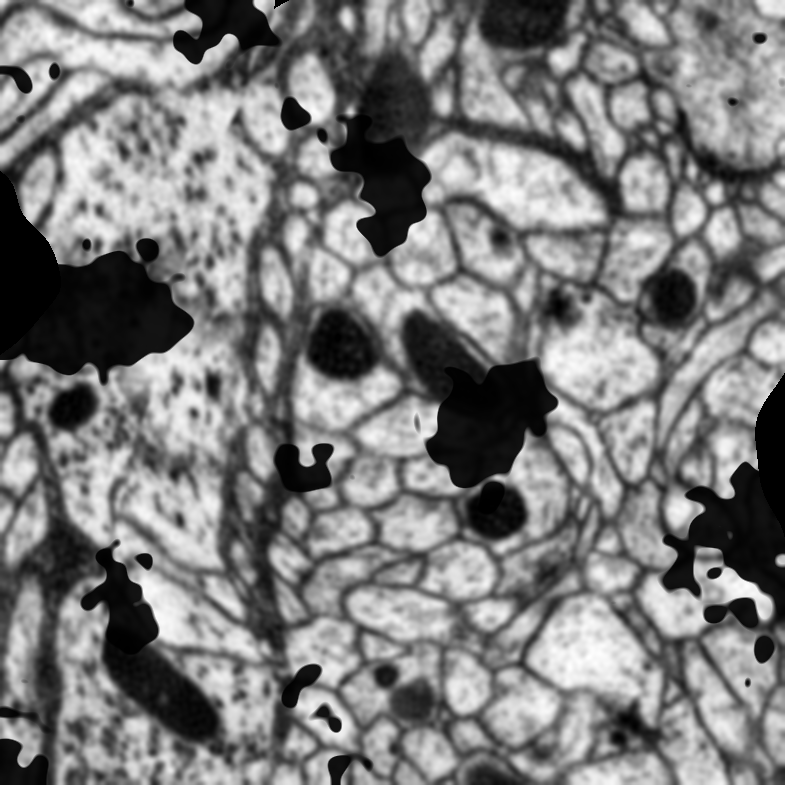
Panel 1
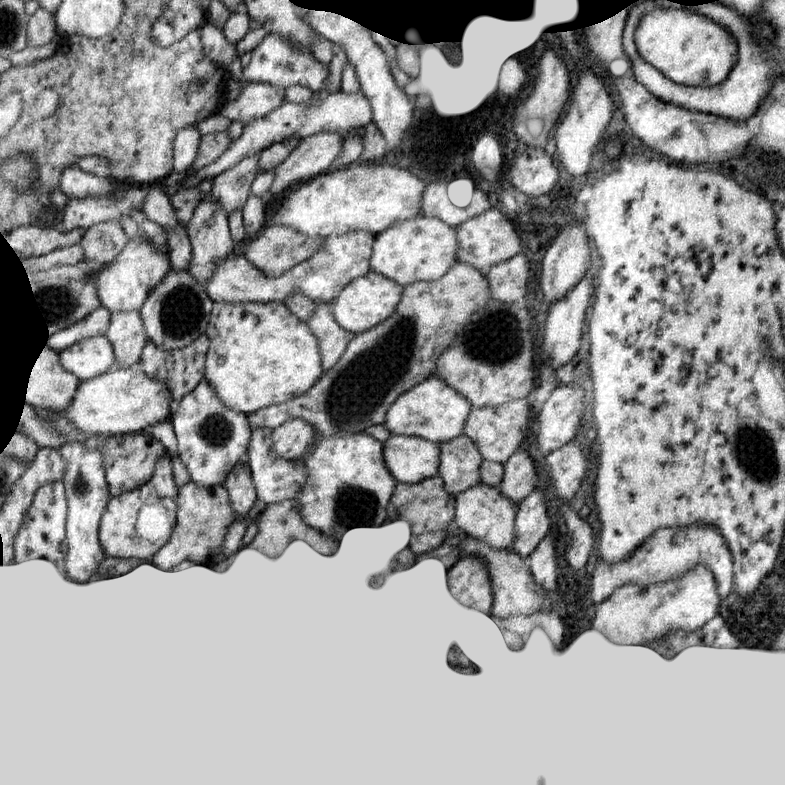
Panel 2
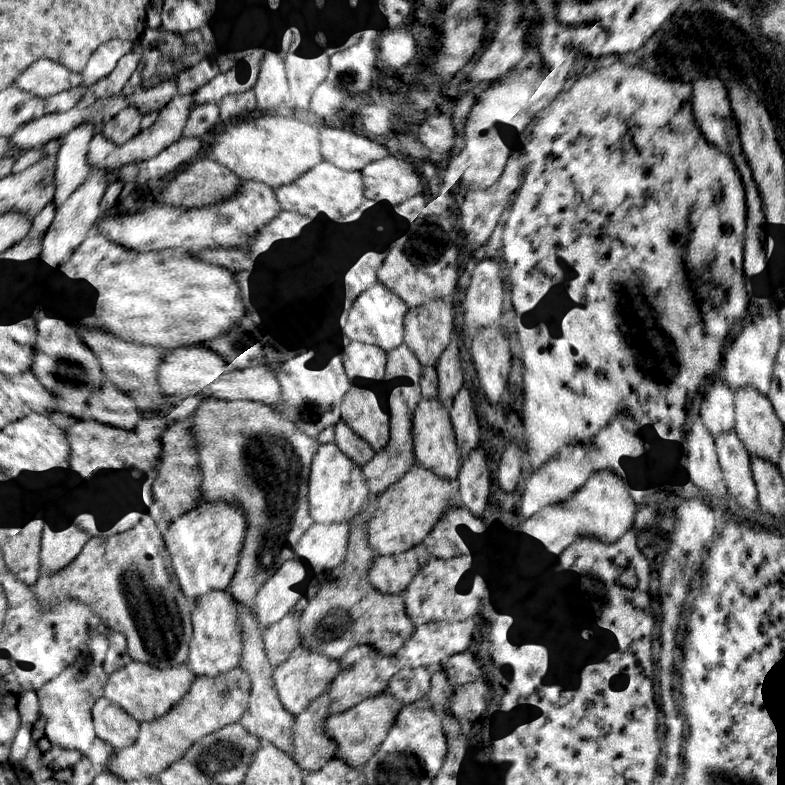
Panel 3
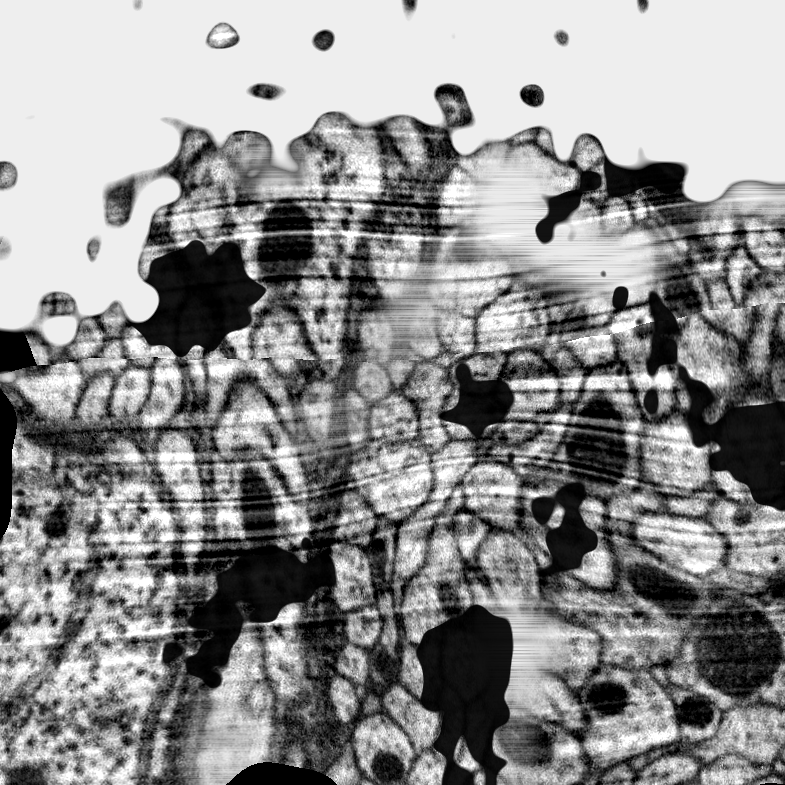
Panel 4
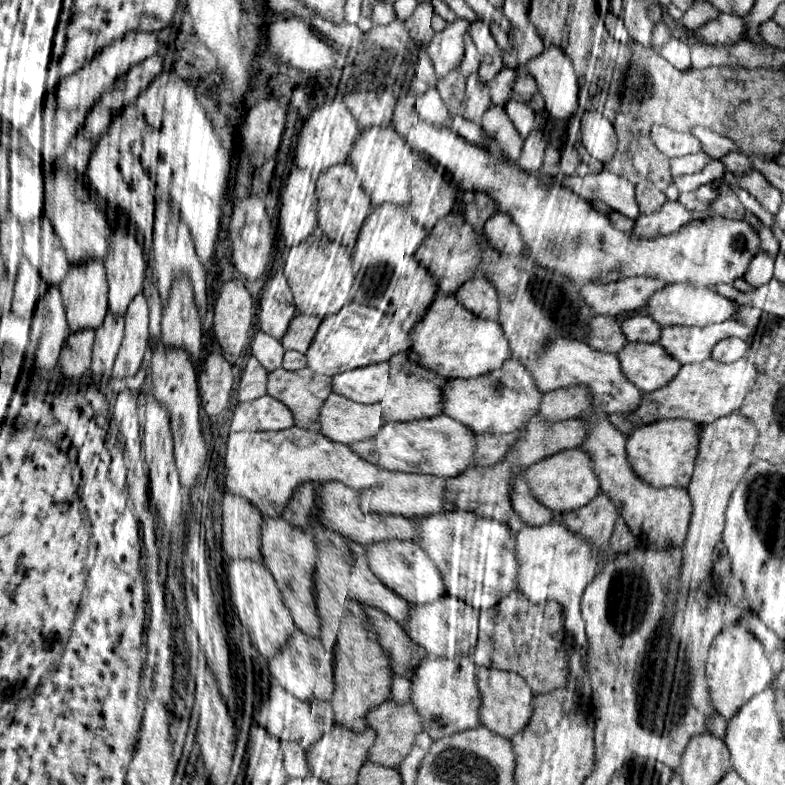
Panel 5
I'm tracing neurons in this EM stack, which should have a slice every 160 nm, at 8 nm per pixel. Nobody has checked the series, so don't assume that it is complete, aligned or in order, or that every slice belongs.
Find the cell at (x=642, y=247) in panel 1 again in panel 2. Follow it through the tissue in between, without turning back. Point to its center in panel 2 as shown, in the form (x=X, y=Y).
(x=343, y=259)

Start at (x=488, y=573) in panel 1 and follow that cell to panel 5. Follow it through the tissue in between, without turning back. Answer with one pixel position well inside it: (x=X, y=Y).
(x=402, y=568)

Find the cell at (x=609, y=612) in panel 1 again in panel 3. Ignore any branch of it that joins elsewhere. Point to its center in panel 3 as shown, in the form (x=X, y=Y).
(x=205, y=545)

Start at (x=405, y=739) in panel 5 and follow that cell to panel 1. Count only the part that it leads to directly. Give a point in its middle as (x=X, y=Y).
(x=433, y=755)

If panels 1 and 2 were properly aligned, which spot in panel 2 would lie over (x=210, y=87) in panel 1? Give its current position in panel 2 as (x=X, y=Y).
(x=636, y=154)

